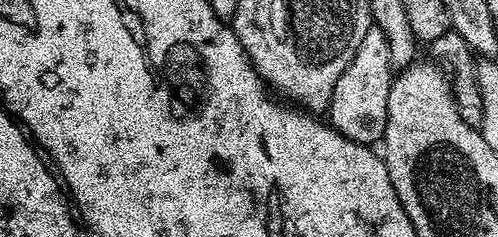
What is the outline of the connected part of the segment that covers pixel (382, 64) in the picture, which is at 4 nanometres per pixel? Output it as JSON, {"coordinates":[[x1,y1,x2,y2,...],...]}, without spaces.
{"coordinates":[[375,27,368,29,358,47,358,55,350,59,350,67,342,71,338,83,334,86,334,95,326,110,327,120,346,139,355,145,369,147,383,142,386,131,386,115,394,70,390,63,390,47,386,47,386,35]]}

